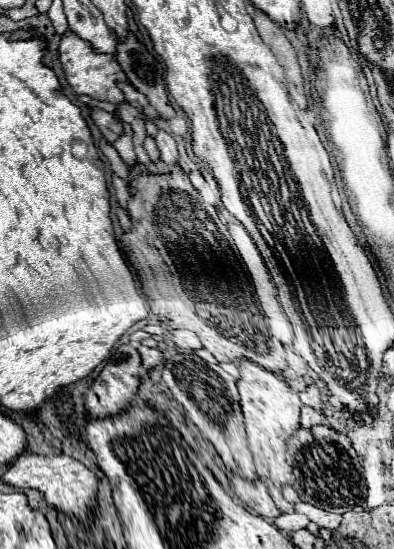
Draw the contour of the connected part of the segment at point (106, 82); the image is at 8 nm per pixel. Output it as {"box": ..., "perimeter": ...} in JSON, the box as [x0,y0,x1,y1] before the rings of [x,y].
{"box":[59,30,129,106],"perimeter":[[[69,30],[63,34],[59,44],[59,60],[63,64],[65,78],[75,94],[87,94],[95,100],[105,100],[115,106],[125,102],[125,94],[121,94],[121,88],[117,86],[117,82],[129,82],[129,80],[125,78],[125,72],[121,70],[119,62],[115,62],[111,54],[97,54],[93,46],[89,46],[89,42],[85,42],[83,38],[77,38],[77,34]]]}

